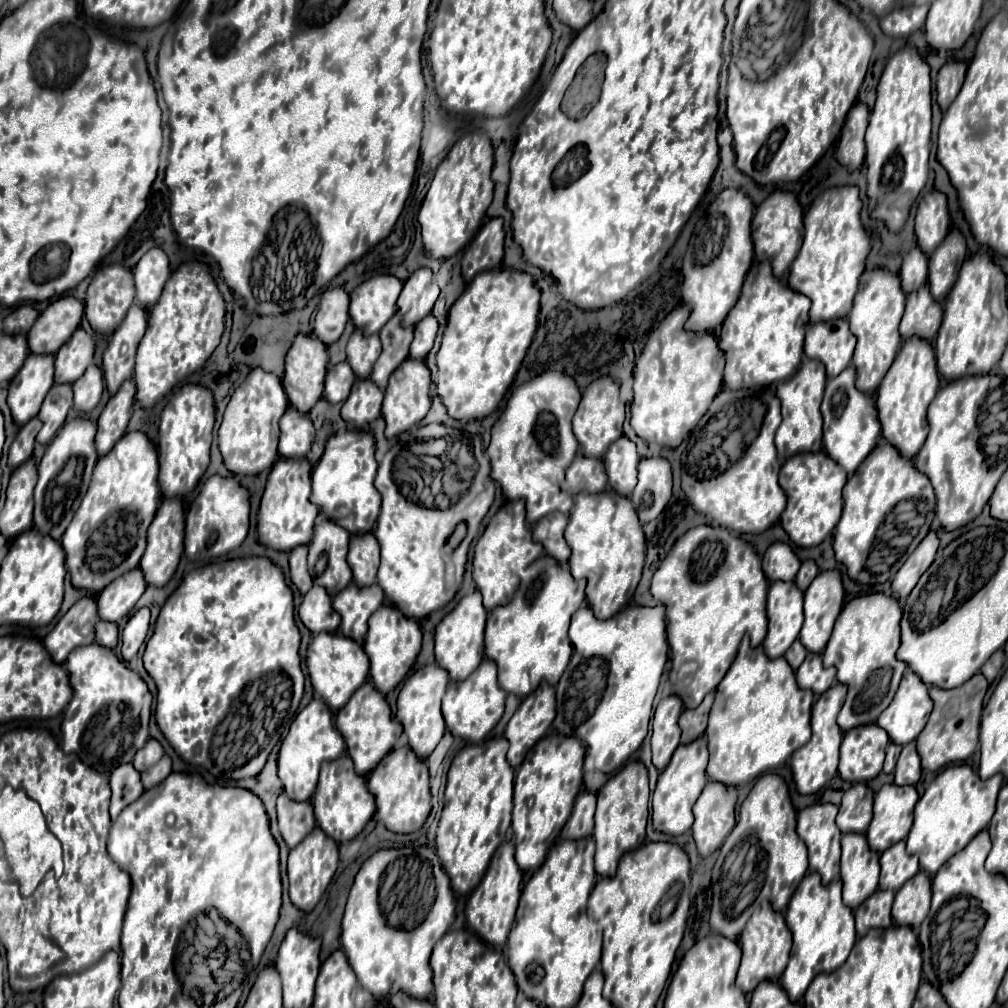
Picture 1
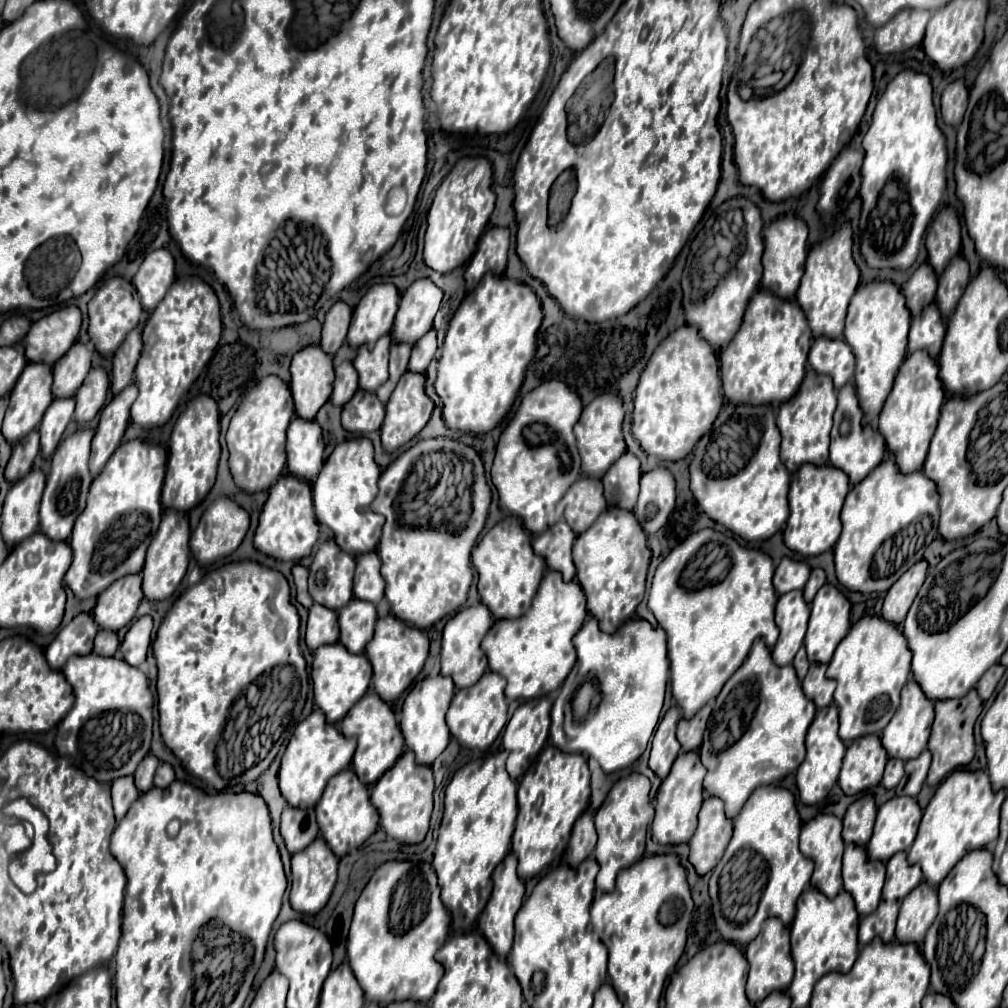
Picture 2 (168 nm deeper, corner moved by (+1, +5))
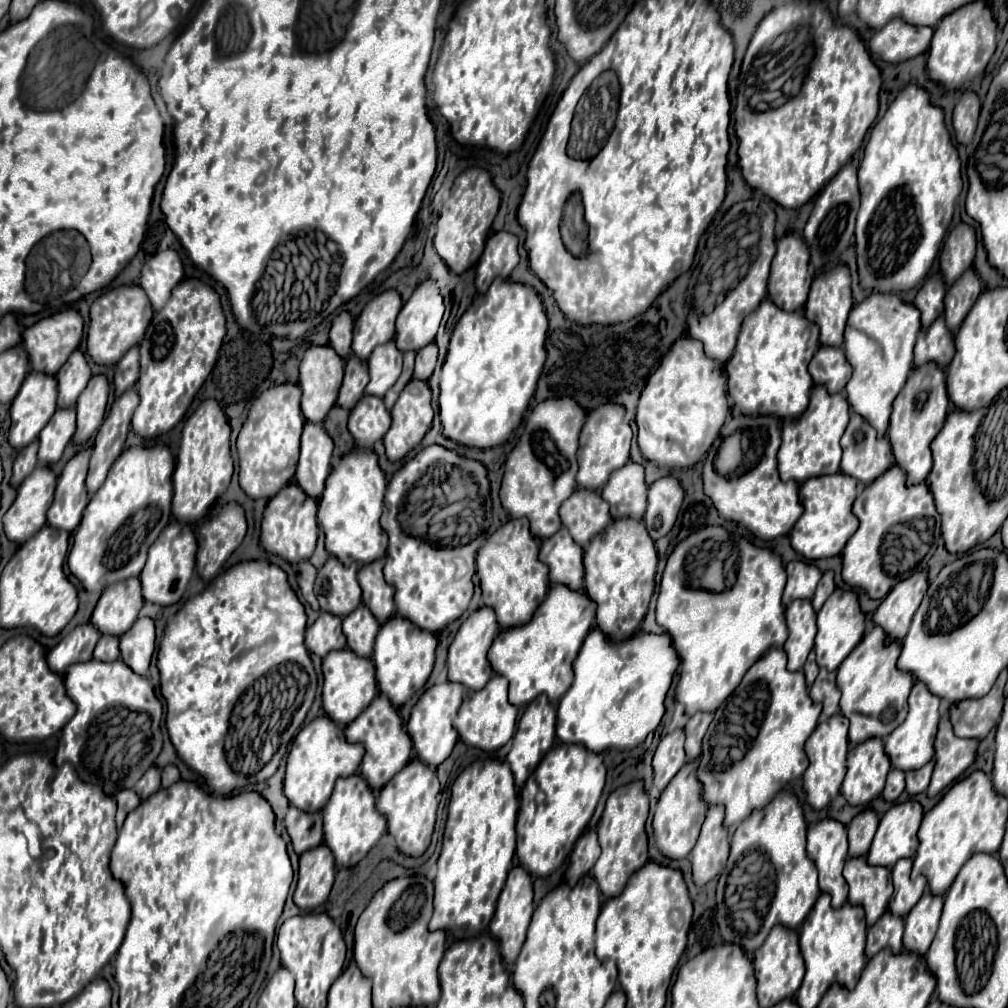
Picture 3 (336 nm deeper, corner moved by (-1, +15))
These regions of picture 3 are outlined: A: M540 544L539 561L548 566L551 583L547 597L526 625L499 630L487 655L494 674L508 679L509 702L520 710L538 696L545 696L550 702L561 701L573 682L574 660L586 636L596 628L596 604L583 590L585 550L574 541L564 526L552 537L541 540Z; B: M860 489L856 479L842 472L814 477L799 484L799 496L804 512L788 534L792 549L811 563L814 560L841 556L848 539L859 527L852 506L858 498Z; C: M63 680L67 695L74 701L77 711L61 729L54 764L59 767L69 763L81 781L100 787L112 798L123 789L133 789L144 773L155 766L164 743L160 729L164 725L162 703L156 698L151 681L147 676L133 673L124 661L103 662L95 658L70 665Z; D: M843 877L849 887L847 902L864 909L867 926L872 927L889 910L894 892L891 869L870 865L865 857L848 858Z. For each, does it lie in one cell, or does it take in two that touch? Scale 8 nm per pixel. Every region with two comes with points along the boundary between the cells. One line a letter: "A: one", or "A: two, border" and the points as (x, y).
A: two, border (551, 584), (566, 584), (574, 591), (582, 590)
B: one
C: one
D: one

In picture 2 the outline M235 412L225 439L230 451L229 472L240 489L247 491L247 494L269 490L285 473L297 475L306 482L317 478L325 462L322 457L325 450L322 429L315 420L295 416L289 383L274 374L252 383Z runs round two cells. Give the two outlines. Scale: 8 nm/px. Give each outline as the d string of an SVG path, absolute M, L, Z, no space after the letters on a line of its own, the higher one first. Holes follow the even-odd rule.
M274 374L252 383L235 412L225 436L230 451L229 472L235 484L247 494L269 490L282 474L287 473L286 430L295 416L289 383Z
M294 416L286 430L285 450L287 473L313 482L325 462L321 427L315 420Z

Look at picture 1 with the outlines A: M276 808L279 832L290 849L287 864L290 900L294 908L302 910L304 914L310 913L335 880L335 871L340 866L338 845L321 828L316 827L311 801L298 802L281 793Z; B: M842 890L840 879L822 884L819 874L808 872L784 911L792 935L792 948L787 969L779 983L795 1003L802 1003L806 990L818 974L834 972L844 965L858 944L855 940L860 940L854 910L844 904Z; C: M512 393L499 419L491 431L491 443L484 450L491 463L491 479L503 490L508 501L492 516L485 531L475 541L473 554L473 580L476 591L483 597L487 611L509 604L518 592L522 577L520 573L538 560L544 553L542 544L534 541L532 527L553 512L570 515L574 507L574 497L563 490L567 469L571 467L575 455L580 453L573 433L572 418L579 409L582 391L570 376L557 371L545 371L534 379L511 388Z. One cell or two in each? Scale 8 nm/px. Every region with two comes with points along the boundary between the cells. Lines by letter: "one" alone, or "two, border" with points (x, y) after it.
A: two, border (316, 827), (303, 839), (290, 849)
B: one
C: two, border (508, 501), (515, 499), (523, 501), (526, 521), (532, 526)

